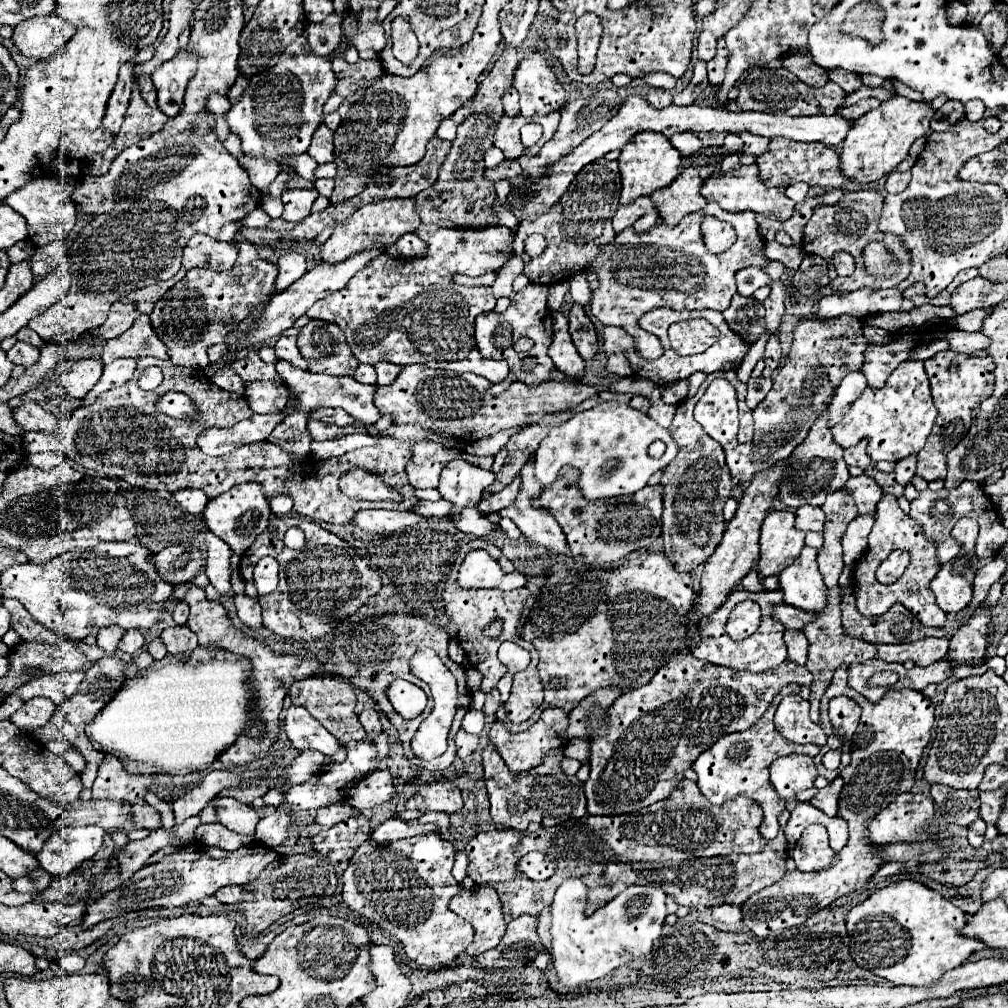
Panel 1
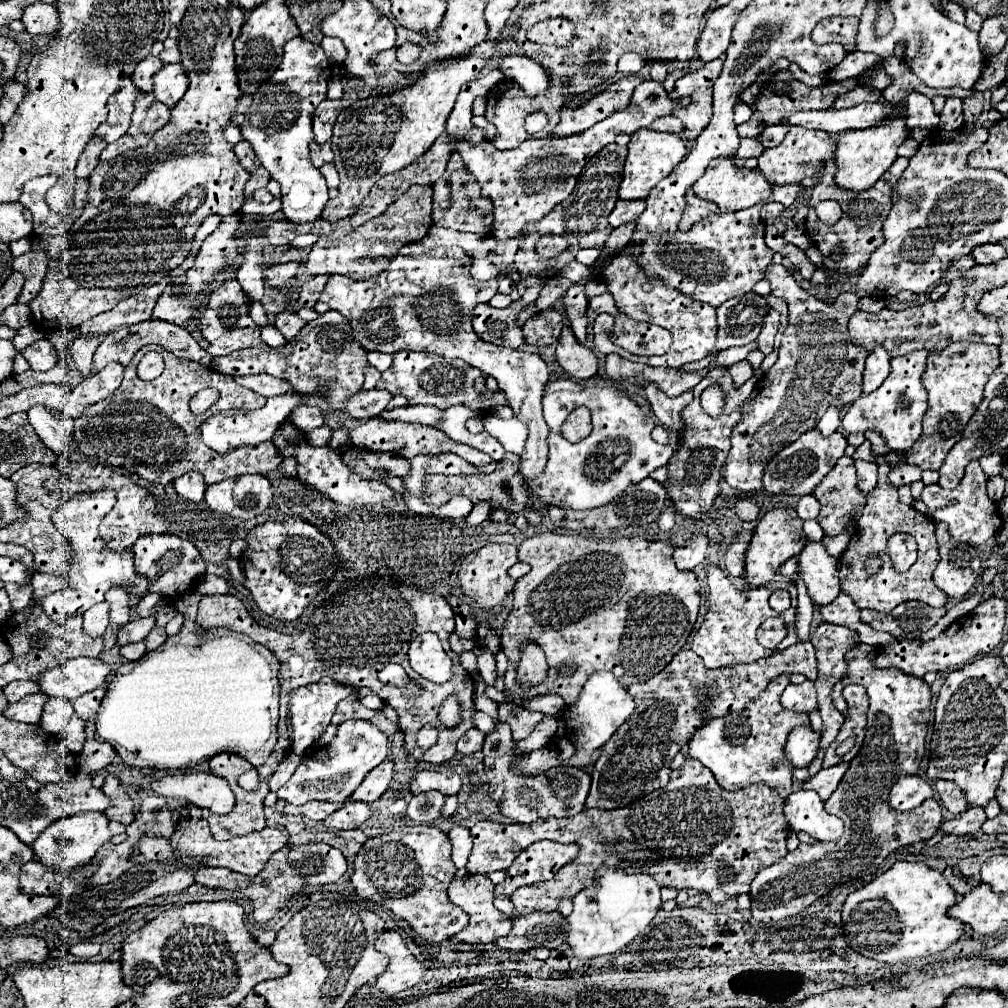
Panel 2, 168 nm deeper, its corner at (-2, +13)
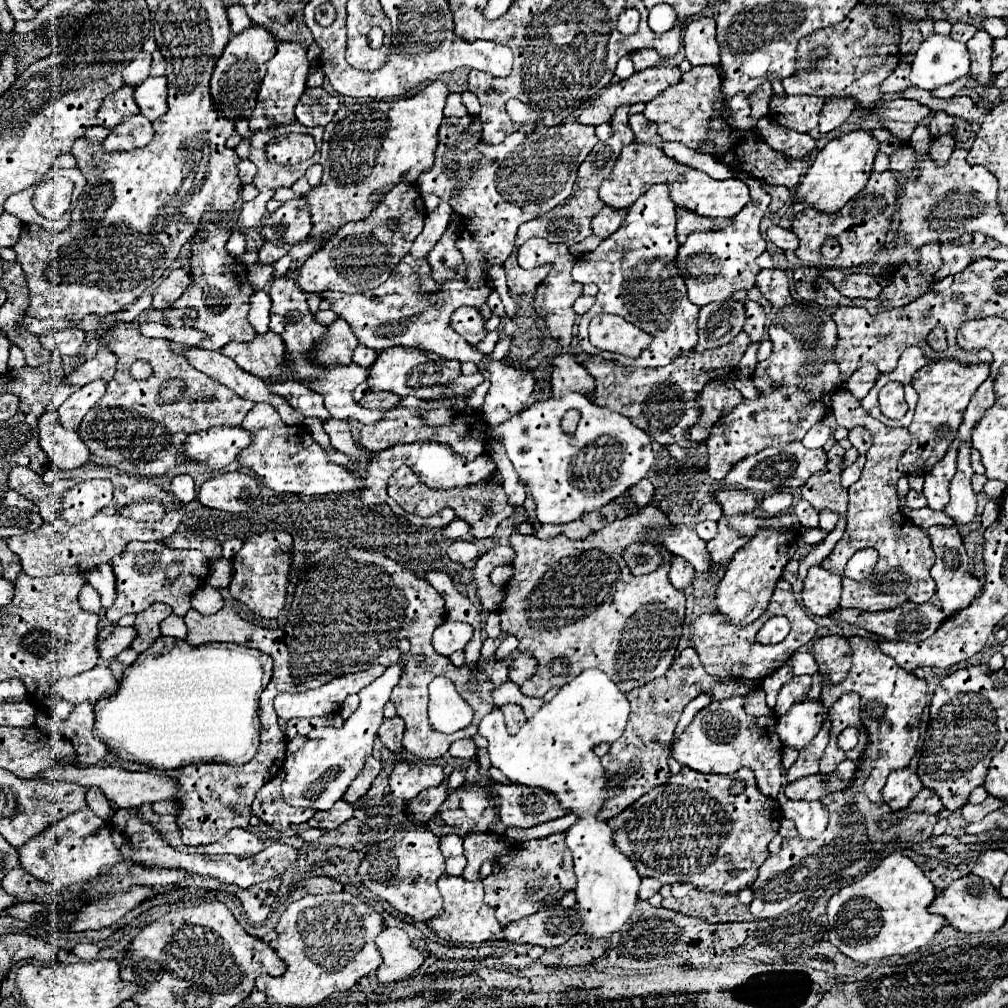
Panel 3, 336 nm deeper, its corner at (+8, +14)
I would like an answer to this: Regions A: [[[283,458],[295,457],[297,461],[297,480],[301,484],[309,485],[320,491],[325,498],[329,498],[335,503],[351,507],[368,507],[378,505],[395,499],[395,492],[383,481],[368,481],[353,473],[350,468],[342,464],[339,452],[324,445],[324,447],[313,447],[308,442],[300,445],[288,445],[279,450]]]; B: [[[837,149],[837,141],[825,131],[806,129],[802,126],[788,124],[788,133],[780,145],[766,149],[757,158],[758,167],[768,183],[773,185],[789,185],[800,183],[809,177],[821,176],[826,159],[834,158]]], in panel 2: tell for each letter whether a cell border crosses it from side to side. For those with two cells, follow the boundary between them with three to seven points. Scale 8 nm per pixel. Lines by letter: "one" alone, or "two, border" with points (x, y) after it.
A: one
B: one

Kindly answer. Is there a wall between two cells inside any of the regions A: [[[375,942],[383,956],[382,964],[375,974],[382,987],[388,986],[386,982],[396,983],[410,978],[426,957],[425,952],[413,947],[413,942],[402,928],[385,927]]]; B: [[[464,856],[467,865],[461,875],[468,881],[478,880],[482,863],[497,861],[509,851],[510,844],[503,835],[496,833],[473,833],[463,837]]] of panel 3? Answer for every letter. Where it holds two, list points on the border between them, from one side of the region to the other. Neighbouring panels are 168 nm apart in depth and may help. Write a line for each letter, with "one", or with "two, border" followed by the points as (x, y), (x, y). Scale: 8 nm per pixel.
A: one
B: one

